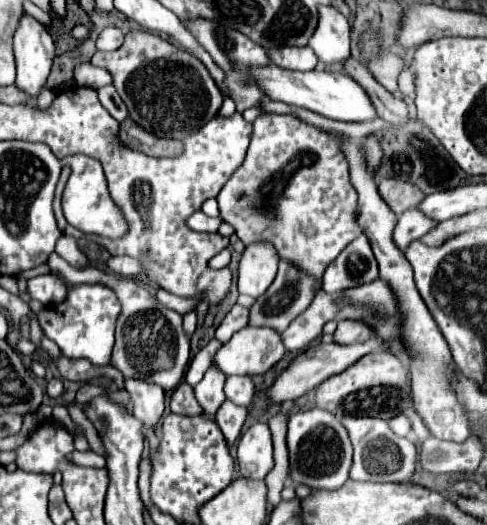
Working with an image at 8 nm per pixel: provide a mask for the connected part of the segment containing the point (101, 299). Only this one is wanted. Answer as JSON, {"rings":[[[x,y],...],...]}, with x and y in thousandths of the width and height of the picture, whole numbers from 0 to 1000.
{"rings":[[[138,543],[138,566],[117,581],[97,581],[76,596],[88,634],[109,646],[142,684],[179,684],[195,699],[228,695],[232,634],[248,596],[248,577],[216,543]]]}

